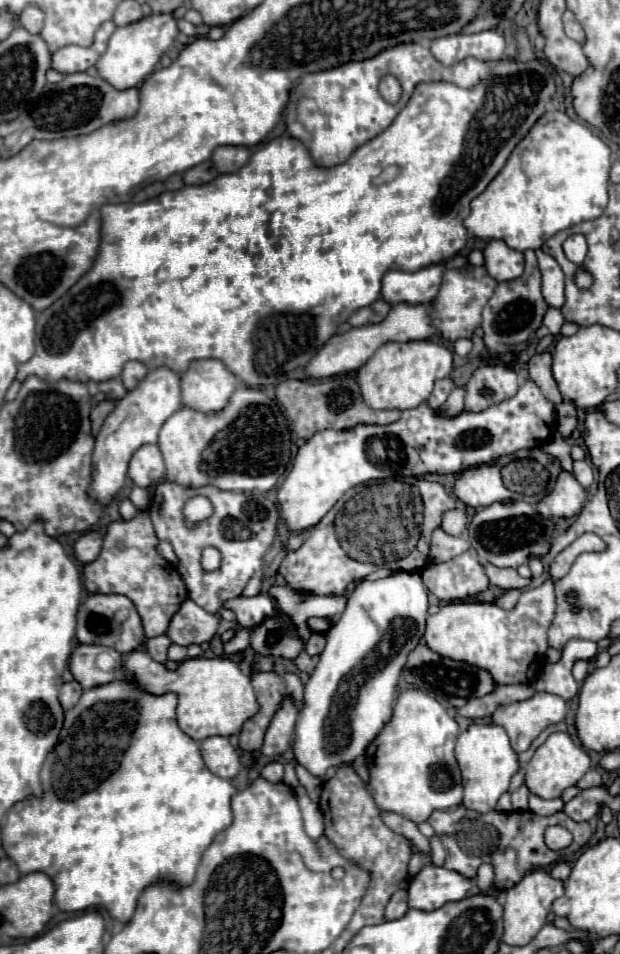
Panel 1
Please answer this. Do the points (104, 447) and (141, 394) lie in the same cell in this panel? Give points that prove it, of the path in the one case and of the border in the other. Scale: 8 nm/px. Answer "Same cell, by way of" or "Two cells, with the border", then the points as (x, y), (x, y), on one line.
Same cell, by way of (102, 438), (126, 407)

